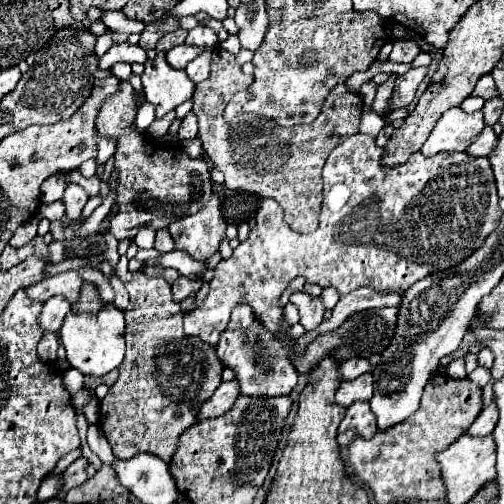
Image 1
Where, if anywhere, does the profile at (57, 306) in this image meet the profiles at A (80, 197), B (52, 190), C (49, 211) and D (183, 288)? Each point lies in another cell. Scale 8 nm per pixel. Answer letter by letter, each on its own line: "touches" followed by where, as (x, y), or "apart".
A: apart
B: apart
C: apart
D: apart

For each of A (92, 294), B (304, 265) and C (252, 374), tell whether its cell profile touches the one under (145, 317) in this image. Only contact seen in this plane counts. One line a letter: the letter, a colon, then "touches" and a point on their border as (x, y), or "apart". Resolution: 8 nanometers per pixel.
A: apart
B: touches (195, 335)
C: touches (219, 358)

